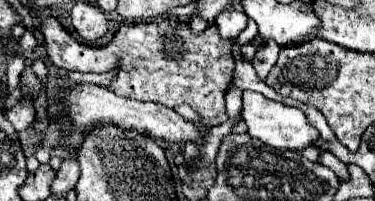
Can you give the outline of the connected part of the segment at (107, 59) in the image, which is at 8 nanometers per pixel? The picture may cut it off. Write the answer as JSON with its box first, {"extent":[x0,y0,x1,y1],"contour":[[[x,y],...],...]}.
{"extent":[41,18,233,128],"contour":[[[45,18],[41,24],[41,32],[47,40],[47,56],[57,68],[65,70],[77,70],[77,72],[109,72],[115,70],[117,76],[109,84],[109,88],[125,98],[133,100],[151,100],[165,106],[179,106],[189,104],[201,118],[201,124],[205,128],[219,126],[227,120],[225,114],[225,92],[231,86],[233,78],[233,56],[231,46],[233,40],[225,40],[219,36],[219,30],[215,30],[215,24],[211,24],[205,32],[193,34],[187,22],[181,22],[177,18],[171,20],[155,20],[151,24],[121,24],[119,32],[111,40],[109,46],[103,48],[89,48],[79,44],[55,18]]]}

